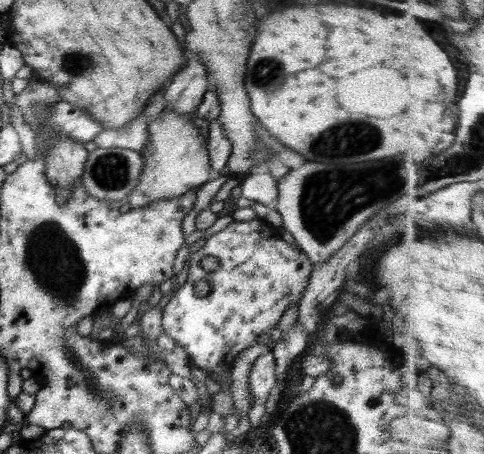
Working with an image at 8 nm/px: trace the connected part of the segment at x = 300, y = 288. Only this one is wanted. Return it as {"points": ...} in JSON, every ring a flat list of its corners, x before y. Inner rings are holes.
{"points":[[259,218,249,222,233,220,225,229,206,239,205,245,191,253,190,257,191,261,186,264,189,274,184,286,177,290,162,310,163,331,183,347,193,367,205,371,206,375,217,382,218,378,226,378,220,390,229,391,232,386,230,372,235,357,242,350,257,345,259,335,271,332,290,306,301,300,314,264,299,247,284,241,279,230,271,228],[205,256,215,256,219,260,219,268,213,272,205,271,201,267,201,260],[199,281,206,281,211,286,205,297,195,295,194,288]]}

